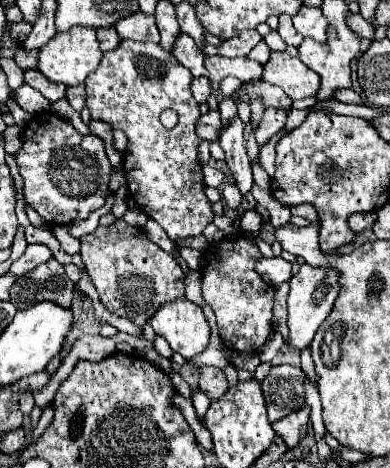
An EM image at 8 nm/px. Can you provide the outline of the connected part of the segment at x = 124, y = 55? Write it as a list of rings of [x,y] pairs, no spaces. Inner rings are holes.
[[[121,40],[115,50],[103,54],[101,66],[85,82],[91,118],[105,120],[127,134],[129,144],[123,156],[123,172],[133,200],[173,242],[185,236],[201,236],[203,228],[213,222],[211,202],[203,194],[205,182],[197,160],[201,138],[195,134],[195,122],[201,112],[195,98],[191,98],[191,80],[191,72],[179,66],[173,54],[159,44]],[[165,108],[179,114],[179,124],[173,130],[167,130],[159,120]]]

